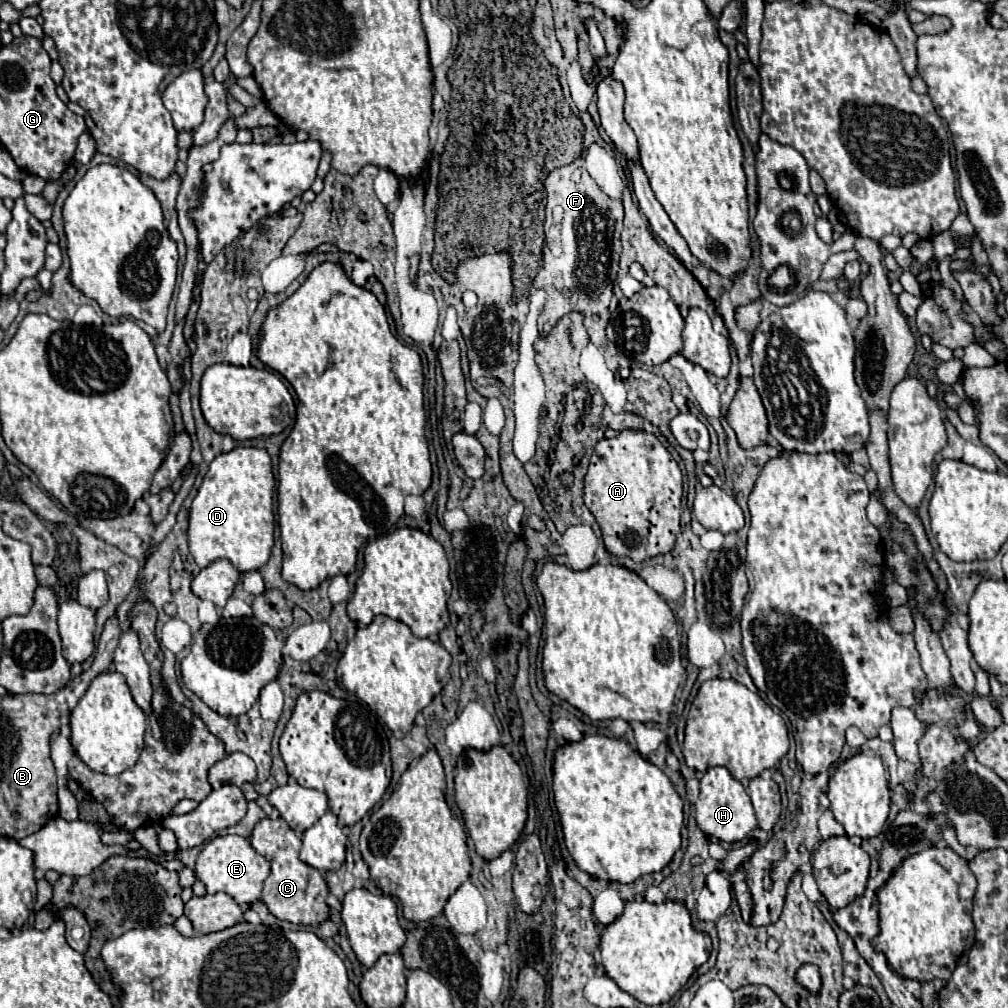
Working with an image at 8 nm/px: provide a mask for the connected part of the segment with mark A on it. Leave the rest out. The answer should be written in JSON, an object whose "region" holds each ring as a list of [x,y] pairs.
{"region":[[[623,429],[611,439],[601,439],[591,455],[591,463],[585,475],[585,505],[595,515],[605,549],[613,555],[631,557],[633,561],[647,561],[655,555],[669,553],[681,531],[681,469],[673,455],[661,445],[661,441],[639,429]]]}

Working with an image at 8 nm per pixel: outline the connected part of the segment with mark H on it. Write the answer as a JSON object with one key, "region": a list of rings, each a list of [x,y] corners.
{"region":[[[711,767],[703,775],[701,793],[695,801],[695,821],[705,835],[713,835],[725,843],[737,843],[757,827],[755,811],[743,783],[733,779],[733,775],[725,767]]]}

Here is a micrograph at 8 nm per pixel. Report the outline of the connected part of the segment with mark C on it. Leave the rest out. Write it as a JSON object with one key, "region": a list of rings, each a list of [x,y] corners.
{"region":[[[261,819],[251,833],[251,845],[271,863],[271,873],[263,883],[261,901],[277,919],[311,927],[317,927],[329,919],[329,905],[325,903],[329,895],[327,881],[315,867],[299,859],[301,837],[283,819]]]}

